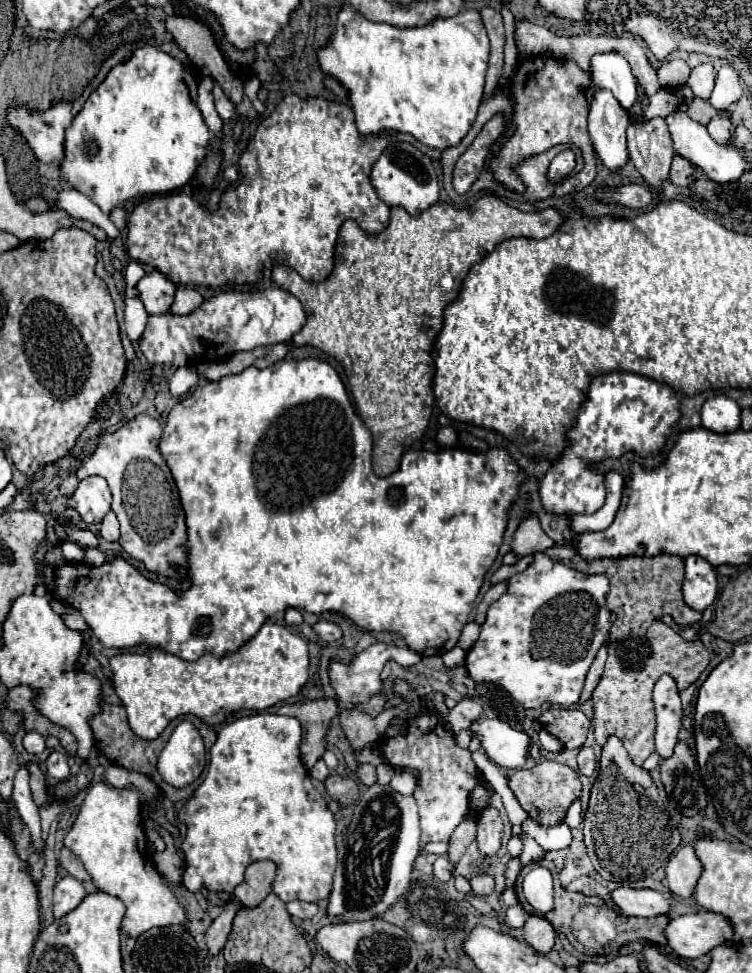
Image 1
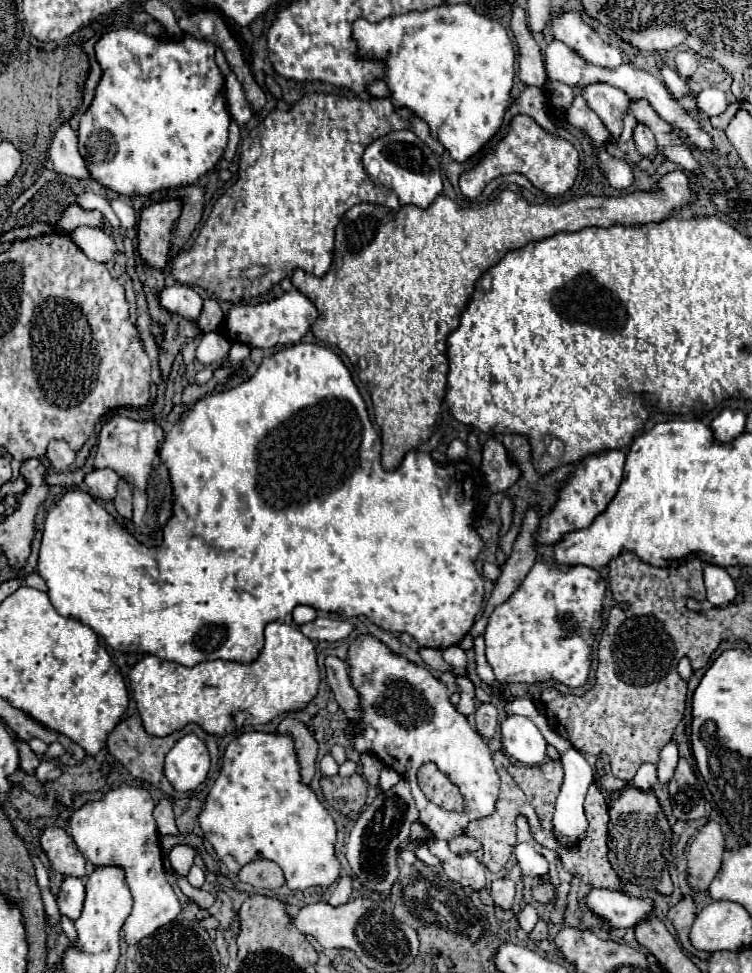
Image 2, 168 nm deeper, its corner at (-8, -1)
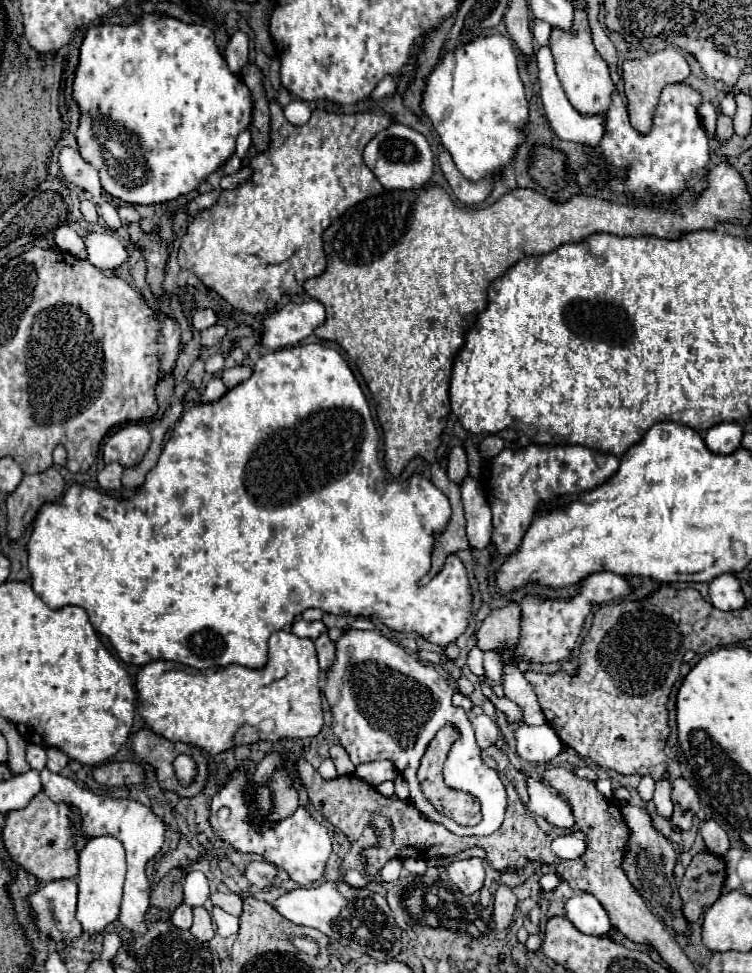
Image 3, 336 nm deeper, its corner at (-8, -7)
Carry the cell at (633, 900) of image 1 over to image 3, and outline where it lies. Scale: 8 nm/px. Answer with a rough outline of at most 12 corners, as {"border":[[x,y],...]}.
{"border":[[591,893],[565,905],[567,919],[585,935],[607,935],[613,925]]}

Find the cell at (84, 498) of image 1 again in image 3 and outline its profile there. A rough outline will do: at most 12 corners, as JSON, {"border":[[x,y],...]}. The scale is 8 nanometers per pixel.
{"border":[[109,463],[97,483],[105,491],[121,489],[123,467]]}

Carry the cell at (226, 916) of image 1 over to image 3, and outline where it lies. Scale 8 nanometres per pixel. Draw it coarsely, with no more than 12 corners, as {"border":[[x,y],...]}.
{"border":[[205,907],[193,909],[191,933],[199,941],[215,935]]}

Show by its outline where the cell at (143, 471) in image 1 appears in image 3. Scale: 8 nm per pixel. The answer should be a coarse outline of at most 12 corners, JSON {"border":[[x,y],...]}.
{"border":[[129,423],[103,445],[103,461],[135,467],[151,445],[147,427]]}

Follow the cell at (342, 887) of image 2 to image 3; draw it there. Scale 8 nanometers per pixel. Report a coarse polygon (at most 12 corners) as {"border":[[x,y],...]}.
{"border":[[347,871],[343,883],[355,889],[365,887],[365,879],[359,871]]}

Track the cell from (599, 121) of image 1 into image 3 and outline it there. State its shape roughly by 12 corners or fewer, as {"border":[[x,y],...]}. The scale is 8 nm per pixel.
{"border":[[581,3],[575,35],[553,29],[551,51],[571,105],[605,113],[615,85],[591,43]]}

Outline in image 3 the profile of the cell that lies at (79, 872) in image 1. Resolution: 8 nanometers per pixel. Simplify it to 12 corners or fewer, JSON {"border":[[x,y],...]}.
{"border":[[37,793],[3,841],[43,883],[77,877],[71,807]]}

